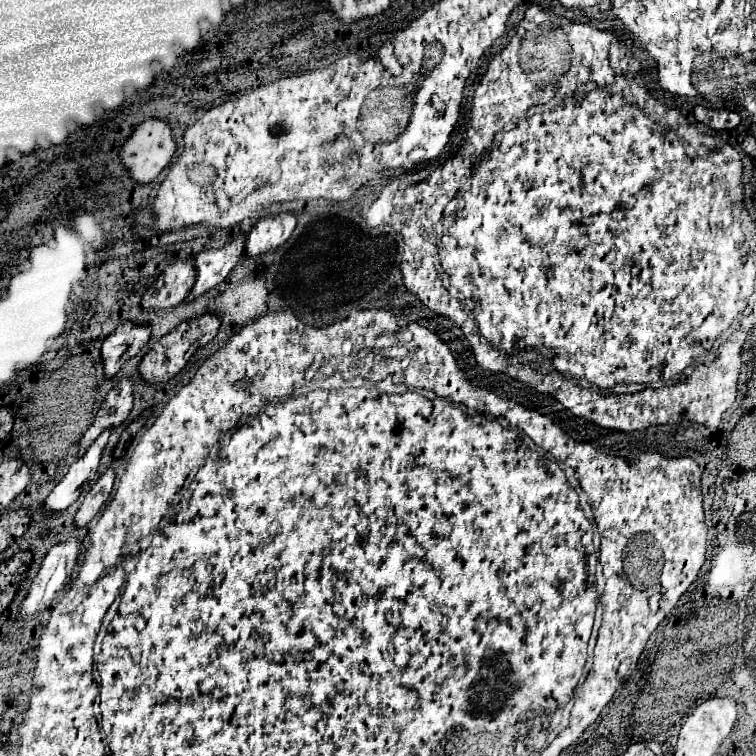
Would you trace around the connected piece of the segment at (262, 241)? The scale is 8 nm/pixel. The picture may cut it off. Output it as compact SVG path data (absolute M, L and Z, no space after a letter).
M292 213L278 215L274 219L264 219L254 225L246 239L246 257L256 257L256 253L270 253L282 247L296 227L296 217Z

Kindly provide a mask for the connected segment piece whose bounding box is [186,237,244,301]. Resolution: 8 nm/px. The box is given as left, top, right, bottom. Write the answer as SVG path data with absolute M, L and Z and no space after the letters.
M244 237L232 239L230 245L224 245L222 249L198 253L194 259L196 281L194 281L186 301L194 301L196 297L202 297L212 287L222 283L242 255L244 255Z

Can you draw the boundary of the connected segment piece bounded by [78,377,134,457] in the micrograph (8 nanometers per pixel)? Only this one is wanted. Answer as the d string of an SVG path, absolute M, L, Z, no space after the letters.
M120 379L118 385L114 385L114 389L106 395L104 403L100 405L100 411L94 417L94 423L86 429L86 433L80 439L80 451L78 457L84 457L86 449L92 445L92 441L106 429L114 429L120 423L124 423L124 419L128 417L128 413L132 411L132 403L134 403L134 395L132 395L132 381L130 379Z

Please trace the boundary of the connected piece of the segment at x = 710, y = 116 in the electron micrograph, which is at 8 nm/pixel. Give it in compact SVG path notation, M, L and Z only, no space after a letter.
M696 107L694 115L700 123L716 129L716 131L724 131L724 129L736 129L740 125L740 115L728 109L706 109L706 107Z

